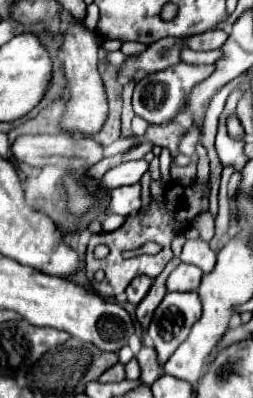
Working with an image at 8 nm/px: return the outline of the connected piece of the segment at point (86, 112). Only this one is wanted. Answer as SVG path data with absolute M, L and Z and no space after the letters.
M72 19L64 31L62 31L62 61L66 67L66 79L68 79L68 105L66 105L66 113L62 119L62 127L70 133L70 135L78 135L78 133L96 133L100 131L106 113L108 113L108 101L106 101L106 91L102 85L102 79L98 75L98 43L96 43L96 35L94 31L86 29L84 23Z

